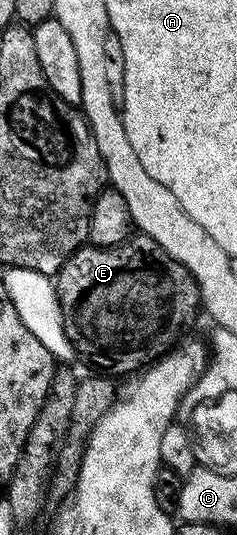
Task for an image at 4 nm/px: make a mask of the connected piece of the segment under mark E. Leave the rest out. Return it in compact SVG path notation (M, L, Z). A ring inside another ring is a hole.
M139 233L133 234L131 238L123 243L119 243L117 247L94 247L85 245L79 247L71 257L64 262L62 269L57 271L54 276L56 285L56 295L60 298L60 308L62 309L62 317L64 318L64 328L68 334L68 340L72 342L72 350L77 356L85 355L90 362L96 367L101 367L101 372L112 373L108 371L132 371L139 372L141 369L147 368L156 362L157 359L168 354L177 346L180 334L183 333L184 327L188 327L196 319L196 311L201 310L200 306L200 290L194 281L194 277L186 270L181 263L174 261L149 235Z

